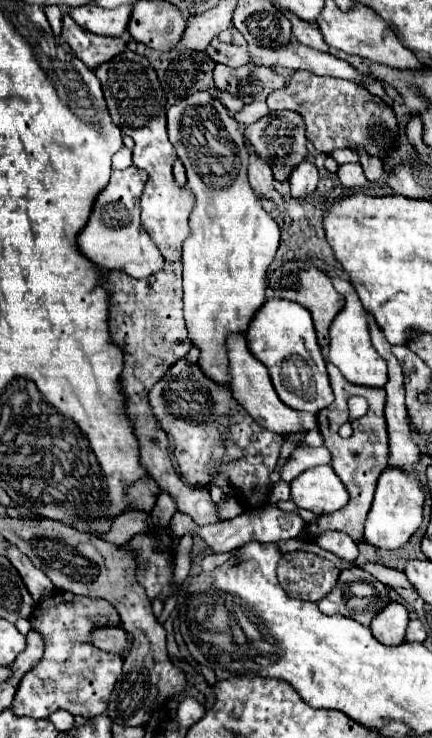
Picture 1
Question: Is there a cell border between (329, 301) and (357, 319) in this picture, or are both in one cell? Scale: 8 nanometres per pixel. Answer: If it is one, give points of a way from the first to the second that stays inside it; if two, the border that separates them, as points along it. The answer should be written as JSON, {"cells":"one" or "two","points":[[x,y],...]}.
{"cells":"two","points":[[326,355],[329,351],[330,325],[345,305],[345,297],[336,291],[332,278]]}

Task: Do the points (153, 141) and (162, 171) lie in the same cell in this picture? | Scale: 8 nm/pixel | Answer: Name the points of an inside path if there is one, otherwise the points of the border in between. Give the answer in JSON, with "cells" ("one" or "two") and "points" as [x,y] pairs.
{"cells":"one","points":[[157,156]]}

